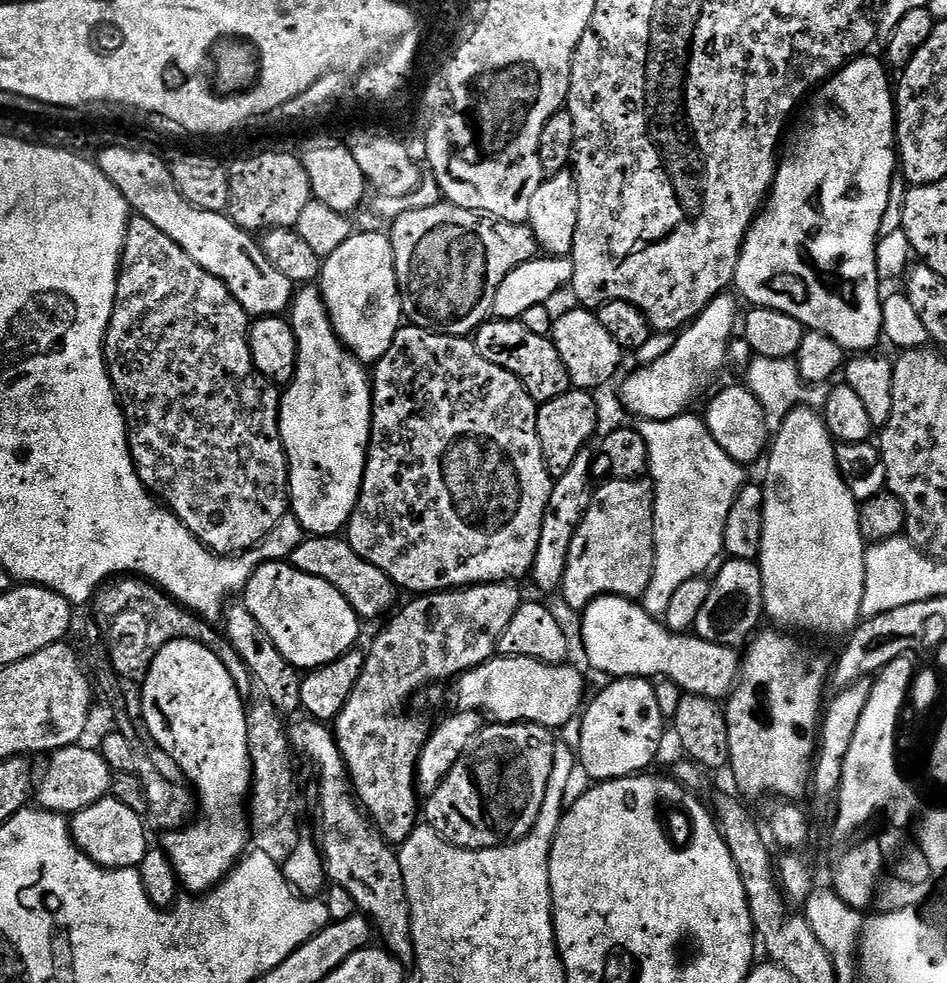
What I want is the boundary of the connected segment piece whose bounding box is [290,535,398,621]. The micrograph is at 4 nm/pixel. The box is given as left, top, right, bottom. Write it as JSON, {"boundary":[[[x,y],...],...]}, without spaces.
{"boundary":[[[309,535],[291,552],[290,563],[298,572],[330,582],[330,586],[334,586],[334,590],[338,590],[338,594],[342,594],[342,598],[350,602],[356,615],[365,621],[382,615],[387,610],[388,603],[398,595],[398,589],[392,579],[382,570],[378,570],[378,566],[366,562],[366,558],[359,556],[348,545],[347,539],[339,535]]]}

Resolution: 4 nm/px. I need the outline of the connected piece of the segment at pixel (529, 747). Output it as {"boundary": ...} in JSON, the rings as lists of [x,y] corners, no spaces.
{"boundary":[[[492,722],[489,725],[489,728],[488,725],[481,727],[480,733],[472,737],[470,746],[466,746],[466,750],[458,758],[458,762],[454,762],[454,766],[448,771],[443,782],[425,799],[428,801],[425,804],[423,801],[422,804],[423,819],[424,816],[428,819],[425,820],[427,827],[433,828],[443,840],[456,845],[457,848],[471,848],[473,850],[477,848],[501,848],[503,844],[515,844],[516,841],[521,840],[526,834],[530,834],[530,830],[542,810],[542,802],[546,798],[546,786],[550,782],[550,770],[554,770],[554,750],[558,740],[554,735],[553,729],[544,728],[541,724],[502,724]]]}

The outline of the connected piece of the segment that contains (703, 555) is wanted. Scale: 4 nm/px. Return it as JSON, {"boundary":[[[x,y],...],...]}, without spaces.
{"boundary":[[[683,414],[668,421],[641,419],[638,424],[646,442],[652,487],[656,489],[654,574],[642,603],[646,612],[657,618],[666,614],[666,606],[670,606],[670,598],[678,586],[695,576],[704,576],[707,568],[721,559],[726,518],[730,515],[730,506],[734,506],[734,498],[738,498],[746,483],[745,465],[734,462],[734,458],[714,442],[701,417],[699,420],[690,415]]]}

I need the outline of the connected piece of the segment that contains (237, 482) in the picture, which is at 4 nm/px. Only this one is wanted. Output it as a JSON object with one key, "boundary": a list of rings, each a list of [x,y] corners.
{"boundary":[[[133,215],[124,229],[123,248],[119,256],[119,271],[116,273],[116,287],[112,302],[112,316],[104,334],[104,363],[108,365],[108,376],[112,380],[112,388],[120,401],[120,411],[124,414],[124,423],[128,433],[128,452],[132,455],[132,464],[136,468],[138,478],[145,488],[163,503],[168,511],[173,512],[190,530],[198,542],[208,547],[209,552],[221,557],[240,554],[245,549],[263,538],[280,516],[286,512],[286,496],[282,491],[282,469],[286,461],[282,455],[279,439],[268,433],[268,424],[264,421],[264,392],[260,389],[261,381],[252,366],[252,358],[248,354],[247,332],[250,327],[249,313],[232,297],[230,290],[214,274],[202,270],[178,242],[166,238],[154,222],[146,222],[146,218]]]}

